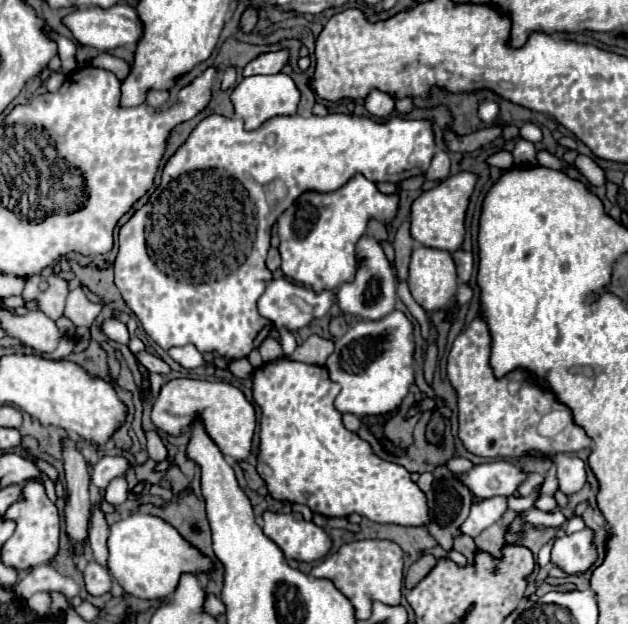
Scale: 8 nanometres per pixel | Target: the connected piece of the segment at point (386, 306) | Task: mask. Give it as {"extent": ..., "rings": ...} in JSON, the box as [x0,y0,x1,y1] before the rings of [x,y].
{"extent":[336,235,396,319],"rings":[[[364,235],[356,245],[356,259],[360,263],[360,269],[354,281],[344,283],[338,289],[336,293],[338,305],[344,313],[350,315],[360,315],[364,319],[382,319],[394,311],[394,301],[396,301],[396,277],[390,267],[390,261],[386,259],[380,243],[368,235]]]}

